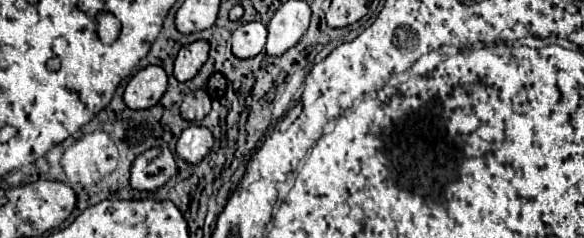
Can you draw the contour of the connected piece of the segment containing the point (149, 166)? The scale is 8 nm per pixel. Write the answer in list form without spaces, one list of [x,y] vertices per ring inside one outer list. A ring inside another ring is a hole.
[[[161,147],[147,149],[135,159],[131,167],[131,187],[139,191],[153,191],[163,187],[177,172],[176,161],[171,152],[167,159],[167,149]]]

